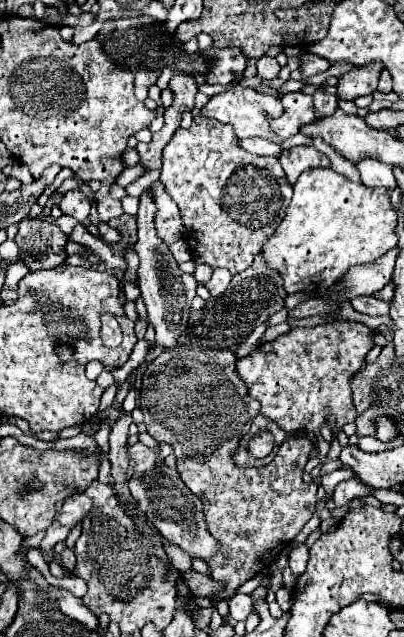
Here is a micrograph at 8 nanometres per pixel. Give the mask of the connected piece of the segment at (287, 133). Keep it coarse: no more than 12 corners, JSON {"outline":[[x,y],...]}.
{"outline":[[287,93],[281,97],[283,113],[269,119],[279,137],[299,133],[315,119],[311,95]]}

